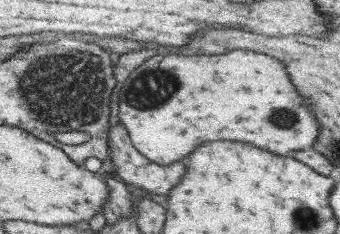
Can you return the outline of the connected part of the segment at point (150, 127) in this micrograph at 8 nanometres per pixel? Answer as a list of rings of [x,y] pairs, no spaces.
[[[235,50],[223,56],[153,56],[131,72],[119,97],[119,121],[125,124],[135,148],[163,166],[187,158],[205,142],[247,142],[287,156],[293,150],[313,146],[319,136],[319,122],[307,108],[301,110],[301,96],[291,84],[285,64],[249,50]]]

